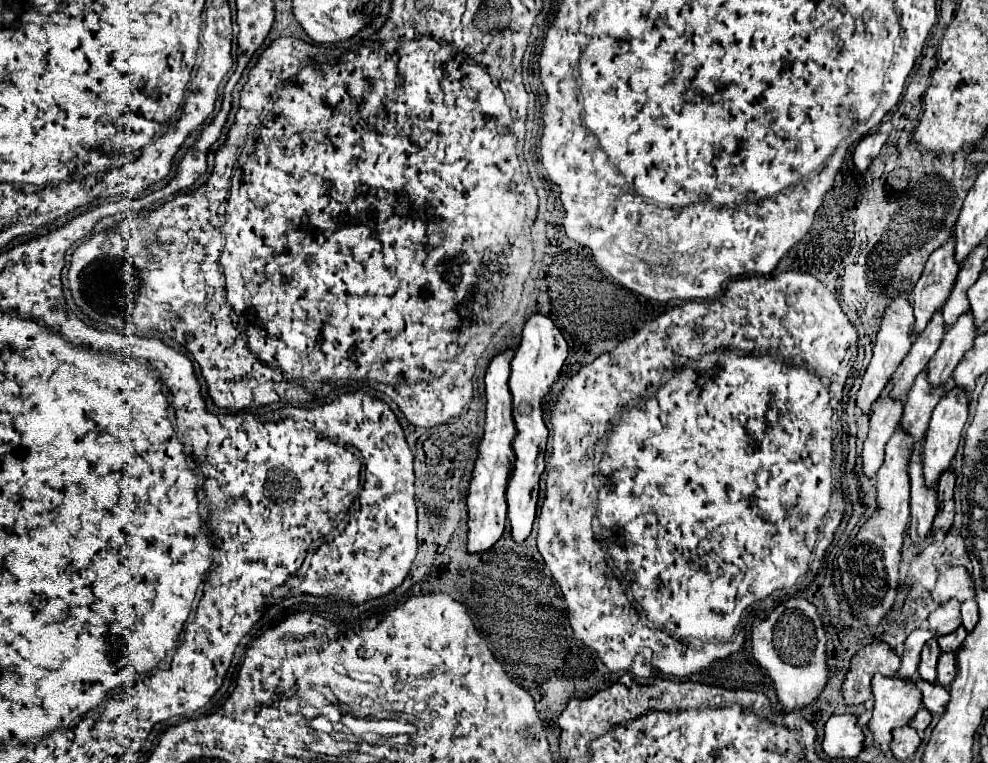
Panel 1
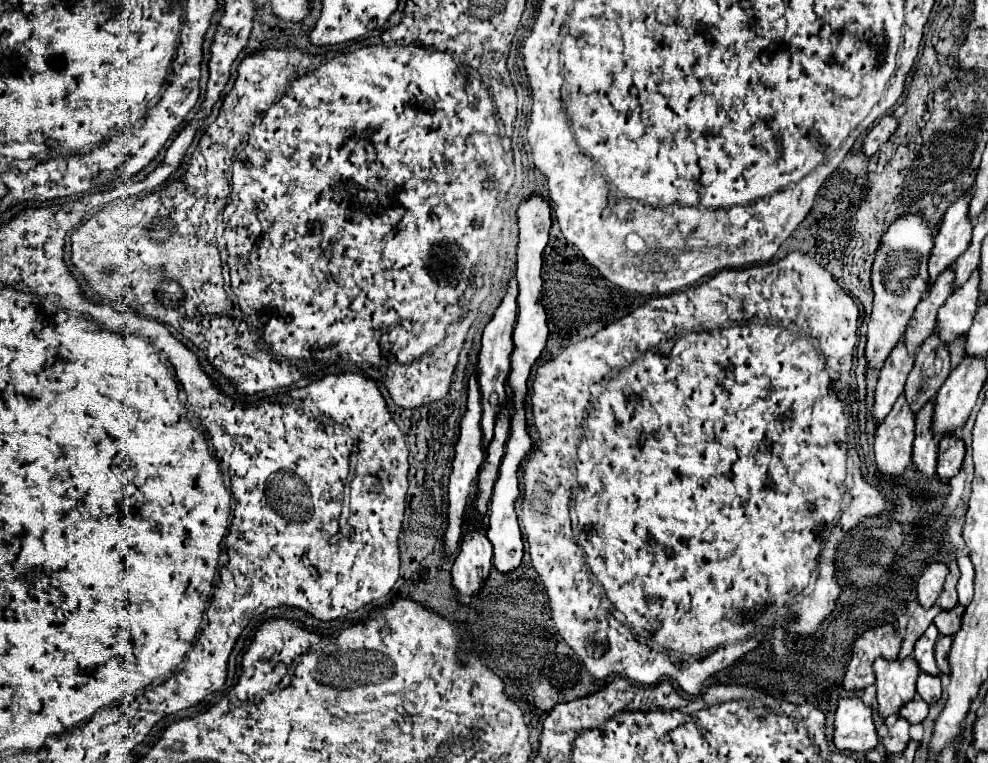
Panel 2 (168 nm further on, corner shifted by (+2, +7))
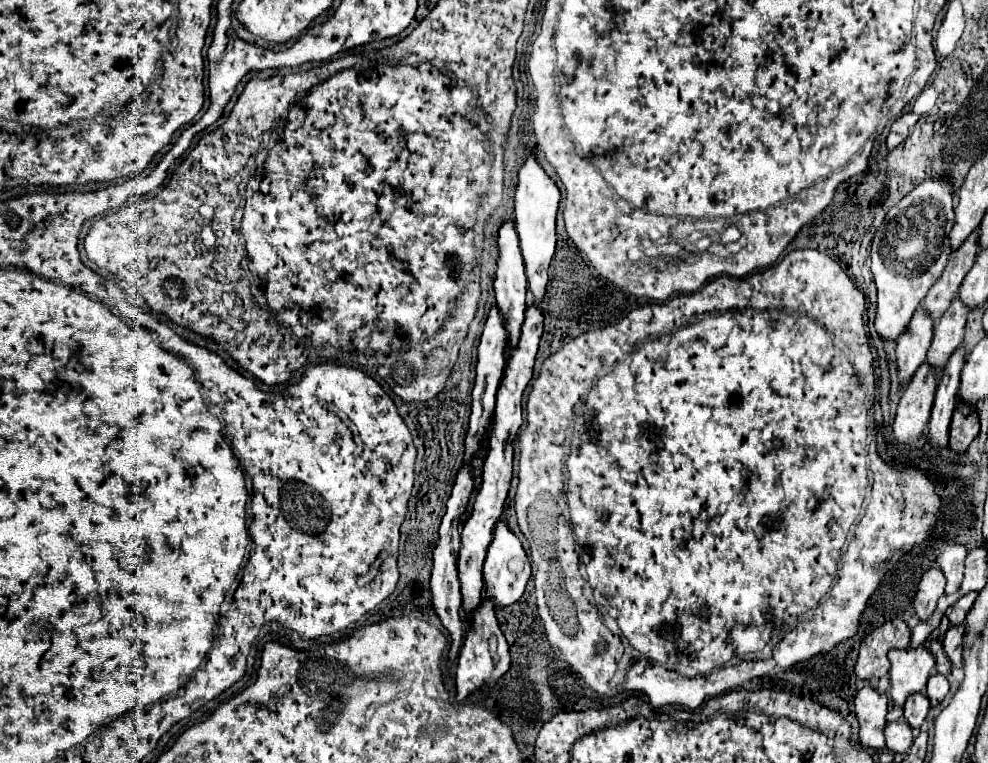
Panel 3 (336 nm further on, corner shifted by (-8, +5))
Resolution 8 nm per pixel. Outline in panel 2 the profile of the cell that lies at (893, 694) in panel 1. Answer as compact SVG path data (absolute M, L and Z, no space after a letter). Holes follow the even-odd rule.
M908 656L908 660L876 658L874 672L878 688L878 714L882 718L898 712L902 704L914 698L920 666L912 656Z

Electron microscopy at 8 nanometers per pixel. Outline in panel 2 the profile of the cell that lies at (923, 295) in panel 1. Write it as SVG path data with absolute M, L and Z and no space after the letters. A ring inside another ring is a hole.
M962 196L946 210L942 224L934 236L934 250L930 254L928 272L930 282L938 278L954 260L968 248L972 238L972 222L966 220L966 204L970 204L970 196Z

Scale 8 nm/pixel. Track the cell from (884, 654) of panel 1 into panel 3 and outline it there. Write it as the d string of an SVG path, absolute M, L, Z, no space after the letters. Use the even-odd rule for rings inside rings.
M890 620L870 632L858 650L856 676L862 680L882 678L890 670L890 662L886 658L892 648L908 648L910 644L910 628L902 620Z

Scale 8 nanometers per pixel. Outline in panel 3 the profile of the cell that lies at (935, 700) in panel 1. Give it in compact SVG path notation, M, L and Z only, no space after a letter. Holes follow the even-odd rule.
M932 674L930 676L926 694L928 694L932 706L938 706L944 700L944 696L948 694L948 690L950 690L950 684L948 684L948 678L946 676L942 676L942 674Z

